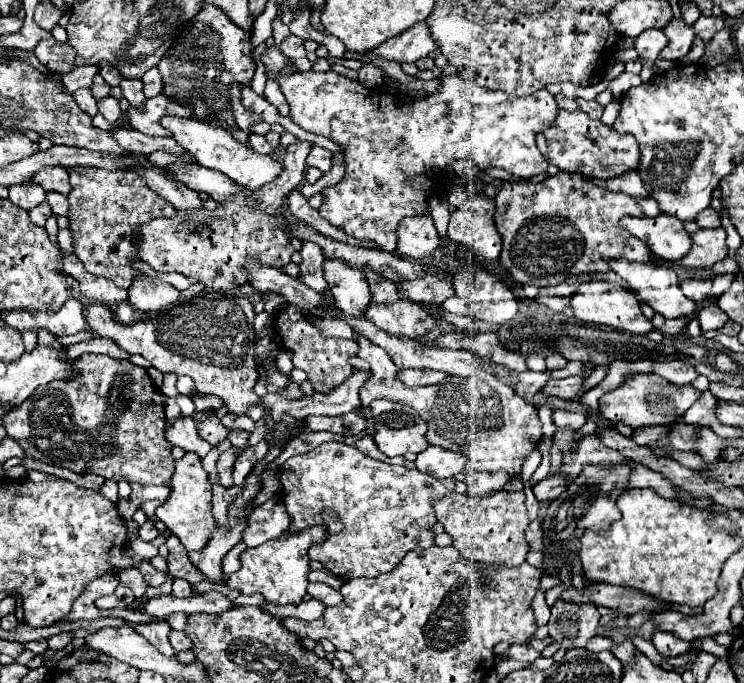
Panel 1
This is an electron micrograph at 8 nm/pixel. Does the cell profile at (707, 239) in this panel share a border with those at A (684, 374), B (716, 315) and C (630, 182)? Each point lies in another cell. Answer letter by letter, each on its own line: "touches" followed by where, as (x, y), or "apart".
A: apart
B: apart
C: apart

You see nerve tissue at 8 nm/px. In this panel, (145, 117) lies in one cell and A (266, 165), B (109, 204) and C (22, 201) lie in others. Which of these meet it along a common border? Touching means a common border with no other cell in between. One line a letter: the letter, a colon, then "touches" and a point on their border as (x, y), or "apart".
A: touches (174, 116)
B: apart
C: apart

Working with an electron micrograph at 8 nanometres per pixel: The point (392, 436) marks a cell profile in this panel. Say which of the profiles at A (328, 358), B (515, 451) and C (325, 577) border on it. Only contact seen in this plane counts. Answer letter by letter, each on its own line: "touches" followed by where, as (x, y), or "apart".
A: apart
B: touches (412, 408)
C: apart

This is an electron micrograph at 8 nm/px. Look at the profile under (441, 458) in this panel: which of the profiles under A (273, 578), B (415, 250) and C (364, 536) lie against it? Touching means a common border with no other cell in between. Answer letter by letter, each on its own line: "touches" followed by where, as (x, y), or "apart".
A: apart
B: apart
C: touches (432, 475)

